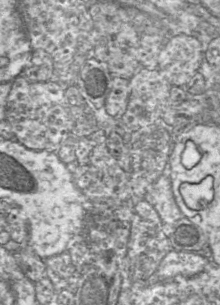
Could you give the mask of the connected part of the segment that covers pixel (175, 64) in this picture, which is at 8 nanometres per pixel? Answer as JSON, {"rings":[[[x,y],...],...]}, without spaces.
{"rings":[[[187,34],[169,35],[158,57],[158,69],[172,86],[185,86],[203,60],[202,44]]]}

